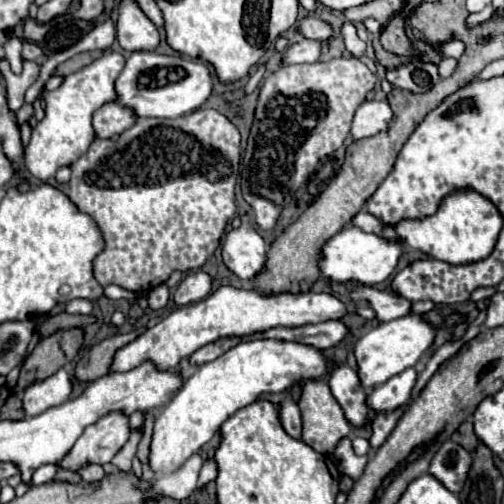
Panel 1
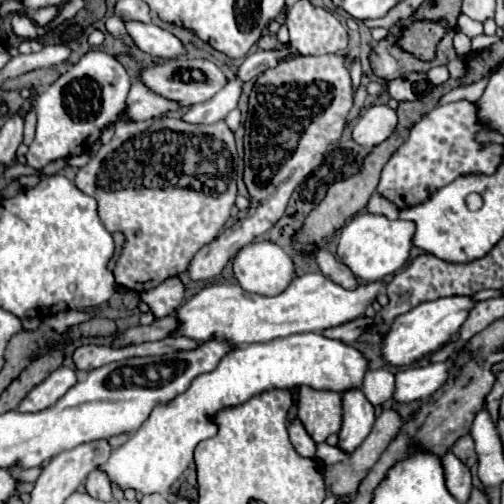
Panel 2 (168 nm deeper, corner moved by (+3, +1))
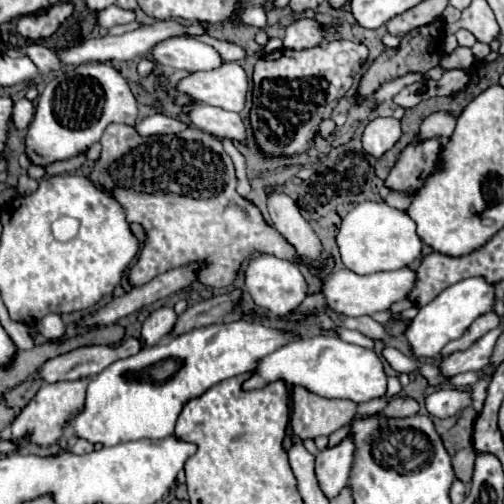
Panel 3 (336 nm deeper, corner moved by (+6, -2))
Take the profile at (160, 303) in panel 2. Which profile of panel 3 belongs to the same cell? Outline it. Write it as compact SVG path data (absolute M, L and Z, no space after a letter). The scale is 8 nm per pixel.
M161 307L157 311L153 311L141 329L141 339L145 341L145 347L153 347L157 345L163 337L167 337L177 321L177 313L171 307Z

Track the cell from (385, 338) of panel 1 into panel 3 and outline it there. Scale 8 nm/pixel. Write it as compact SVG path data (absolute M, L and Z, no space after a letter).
M485 277L463 279L445 291L441 291L429 305L419 309L419 315L407 327L407 341L417 357L437 357L439 351L453 339L459 339L467 327L481 315L493 311L495 287L485 281Z

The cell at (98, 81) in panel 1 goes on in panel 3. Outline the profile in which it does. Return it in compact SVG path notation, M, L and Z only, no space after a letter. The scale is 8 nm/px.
M83 63L77 67L67 65L45 85L43 93L39 95L35 117L27 131L27 157L41 167L55 161L65 161L85 153L93 143L97 143L107 125L111 123L135 125L135 121L137 121L137 101L129 91L127 81L119 75L115 67L111 67L109 63Z

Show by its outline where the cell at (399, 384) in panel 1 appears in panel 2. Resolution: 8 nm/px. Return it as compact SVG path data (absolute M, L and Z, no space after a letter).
M452 358L440 364L430 364L424 368L406 368L398 370L394 374L396 378L396 388L392 398L396 402L414 402L428 398L432 392L436 392L444 380L448 378L448 368L452 366Z

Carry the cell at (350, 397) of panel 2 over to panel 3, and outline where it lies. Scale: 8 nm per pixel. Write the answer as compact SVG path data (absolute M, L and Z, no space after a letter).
M345 437L339 445L319 451L315 457L315 477L327 499L341 493L349 479L349 467L353 463L353 441Z

